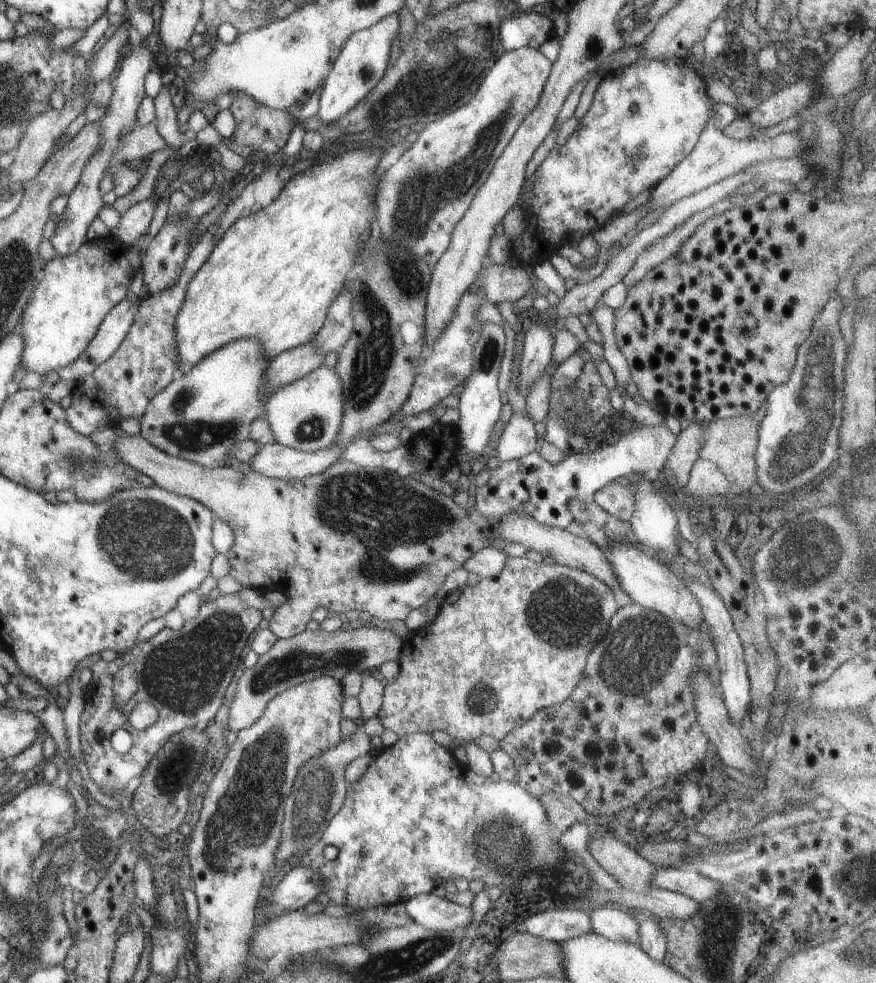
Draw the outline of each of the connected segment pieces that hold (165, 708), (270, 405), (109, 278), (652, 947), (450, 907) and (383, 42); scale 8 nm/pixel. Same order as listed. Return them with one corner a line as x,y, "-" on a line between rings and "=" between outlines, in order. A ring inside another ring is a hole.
237,593
219,595
218,598
211,601
203,599
200,605
199,612
193,618
185,619
179,630
164,627
151,638
137,642
129,651
119,654
115,660
103,662
100,659
91,666
91,682
83,693
83,712
79,718
79,739
82,754
79,763
82,773
89,775
101,794
116,797
125,789
131,778
145,769
146,764
153,758
153,754
163,747
171,734
181,732
185,728
192,728
200,723
211,723
219,706
221,706
222,698
237,662
242,658
241,651
244,644
262,617
259,610
241,606
241,600
237,598
-
125,664
134,665
137,674
137,692
121,708
115,708
115,702
111,700
112,679
120,666
-
137,702
149,702
158,711
157,720
143,730
135,730
128,722
129,714
-
119,728
124,728
131,735
131,748
125,754
118,754
110,744
112,733
=
322,365
271,394
263,404
265,412
262,418
269,424
274,443
309,453
333,443
341,424
342,407
339,378
335,376
333,368
=
108,236
104,239
84,241
77,251
66,256
57,256
45,263
42,277
37,282
36,290
25,306
21,321
21,356
19,365
25,372
45,376
58,368
68,366
89,344
97,331
101,320
109,310
125,299
125,292
132,281
133,270
126,258
128,248
=
635,909
630,913
637,922
640,948
654,962
662,962
666,950
666,939
661,920
649,911
642,909
=
419,894
405,903
409,918
425,929
453,930
465,928
471,920
470,908
463,908
435,894
=
389,14
381,18
376,24
368,28
357,30
347,36
343,42
337,58
325,78
321,94
317,104
319,108
315,115
315,120
323,124
337,122
339,118
356,106
374,85
379,83
381,76
385,73
388,66
389,51
391,42
397,38
399,33
399,20
396,14

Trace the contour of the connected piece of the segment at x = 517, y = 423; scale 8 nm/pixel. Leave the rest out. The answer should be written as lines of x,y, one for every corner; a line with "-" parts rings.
525,410
511,414
493,453
499,464
522,458
537,450
536,440
539,439
535,435
534,425
535,422
527,416

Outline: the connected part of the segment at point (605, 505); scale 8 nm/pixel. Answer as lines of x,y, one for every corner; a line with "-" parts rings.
614,480
597,490
593,499
593,502
607,514
619,520
630,520
634,504
633,487
630,484

